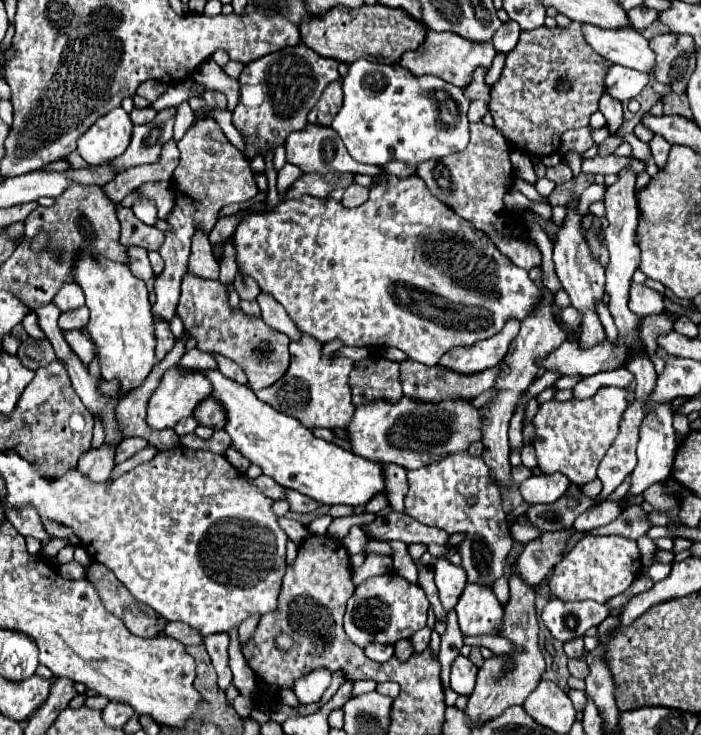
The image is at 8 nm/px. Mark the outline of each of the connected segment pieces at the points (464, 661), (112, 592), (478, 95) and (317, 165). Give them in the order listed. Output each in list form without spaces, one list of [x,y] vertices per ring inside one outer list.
[[[457,657],[451,665],[451,689],[457,695],[471,695],[477,679],[477,667],[467,657]]]
[[[93,563],[87,569],[87,579],[99,591],[105,609],[119,617],[133,635],[151,639],[165,629],[167,621],[147,605],[141,605],[137,599],[133,599],[133,595],[121,585],[121,581],[117,581],[117,577],[113,577],[105,565]]]
[[[477,69],[477,71],[473,73],[471,85],[465,89],[465,95],[467,95],[469,99],[483,99],[483,101],[489,103],[489,91],[491,91],[491,89],[485,85],[485,73],[487,73],[487,69]]]
[[[307,125],[303,131],[295,131],[287,137],[285,143],[287,151],[287,163],[297,165],[303,173],[317,173],[317,175],[327,175],[327,173],[361,173],[361,175],[377,175],[379,167],[375,165],[363,165],[359,161],[353,161],[353,157],[347,153],[341,137],[333,133],[331,127],[321,127],[321,125]]]

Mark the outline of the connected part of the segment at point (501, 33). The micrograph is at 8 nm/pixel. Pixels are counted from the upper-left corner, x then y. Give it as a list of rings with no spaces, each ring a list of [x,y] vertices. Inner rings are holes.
[[[513,21],[503,23],[503,25],[497,29],[495,37],[493,37],[493,47],[495,47],[495,51],[507,55],[507,53],[517,45],[519,33],[521,33],[521,31],[519,31],[517,23],[513,23]]]

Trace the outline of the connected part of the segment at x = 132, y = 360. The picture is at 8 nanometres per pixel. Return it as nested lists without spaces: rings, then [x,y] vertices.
[[[87,255],[77,261],[73,275],[91,311],[87,331],[97,347],[101,379],[119,381],[127,395],[137,389],[137,385],[143,385],[155,365],[155,321],[147,299],[147,287],[129,267],[107,259],[89,259]]]

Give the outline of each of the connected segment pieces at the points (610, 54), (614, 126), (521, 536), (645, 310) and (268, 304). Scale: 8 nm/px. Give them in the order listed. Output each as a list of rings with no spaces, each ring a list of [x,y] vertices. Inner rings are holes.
[[[583,25],[587,43],[607,61],[629,69],[655,73],[655,53],[649,41],[633,29],[601,29],[595,25]]]
[[[605,93],[605,97],[601,97],[601,101],[599,101],[599,111],[603,113],[603,117],[607,121],[605,127],[609,129],[609,135],[615,135],[617,129],[621,127],[621,123],[623,123],[623,107],[621,107],[621,103],[613,101]]]
[[[514,523],[510,529],[511,537],[524,545],[538,538],[541,534],[533,526],[521,525],[519,523]]]
[[[633,283],[629,291],[629,309],[633,309],[633,313],[639,317],[663,313],[663,295],[651,291],[647,285]]]
[[[259,293],[255,301],[257,301],[259,307],[261,307],[261,317],[263,317],[263,321],[265,321],[271,329],[285,333],[285,335],[291,337],[291,339],[299,339],[299,337],[301,337],[297,325],[295,325],[295,323],[291,321],[291,317],[285,313],[285,309],[283,309],[281,303],[277,303],[273,297],[269,297],[269,295],[265,295],[265,293]]]

